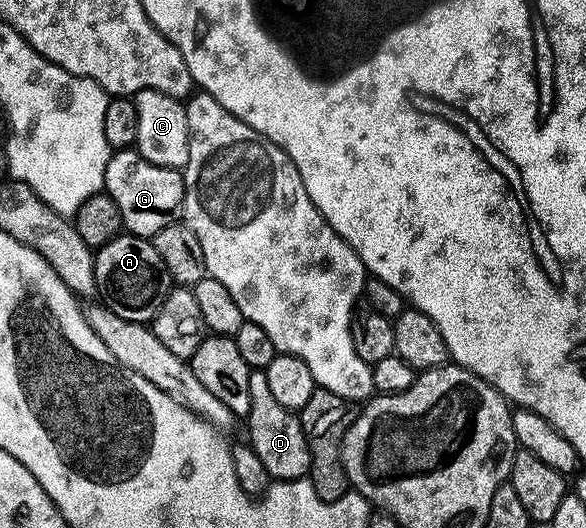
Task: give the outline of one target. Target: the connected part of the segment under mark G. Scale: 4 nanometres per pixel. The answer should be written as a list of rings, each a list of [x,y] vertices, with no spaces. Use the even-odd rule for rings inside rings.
[[[137,150],[112,151],[105,166],[103,186],[107,196],[117,202],[124,229],[132,236],[154,238],[157,230],[165,230],[165,226],[176,223],[183,215],[185,186],[182,171],[177,168],[153,166],[153,162],[141,158]]]

